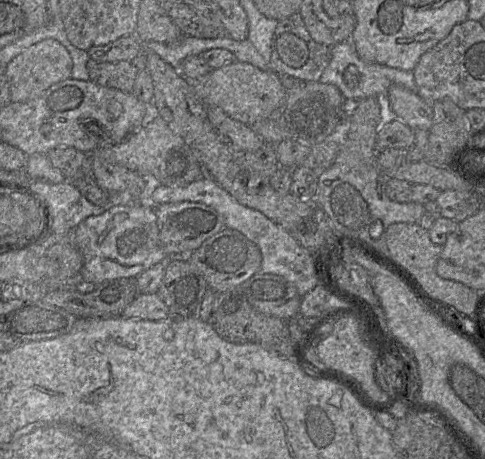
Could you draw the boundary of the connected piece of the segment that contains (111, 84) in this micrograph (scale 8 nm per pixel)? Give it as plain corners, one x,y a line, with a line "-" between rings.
89,59
90,79
100,86
133,94
134,83
140,70
132,61
97,62

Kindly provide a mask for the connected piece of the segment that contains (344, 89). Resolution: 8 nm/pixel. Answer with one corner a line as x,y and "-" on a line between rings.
350,38
331,48
331,61
319,82
336,86
348,102
358,102
369,97
385,97
392,85
416,91
413,72
403,71
376,63
361,60

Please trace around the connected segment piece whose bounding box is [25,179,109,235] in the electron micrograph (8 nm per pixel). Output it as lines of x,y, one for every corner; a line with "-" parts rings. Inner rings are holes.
32,179
31,184
25,187
33,191
39,200
46,206
50,215
49,227
51,235
71,232
81,221
87,217
100,215
109,209
108,202
106,206
99,206
88,201
68,181
52,184
41,180

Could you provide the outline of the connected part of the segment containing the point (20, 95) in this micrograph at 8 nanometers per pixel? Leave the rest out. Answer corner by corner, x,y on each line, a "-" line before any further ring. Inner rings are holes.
55,39
35,43
13,58
4,69
10,87
11,102
25,102
41,95
52,85
71,78
73,68
70,53

